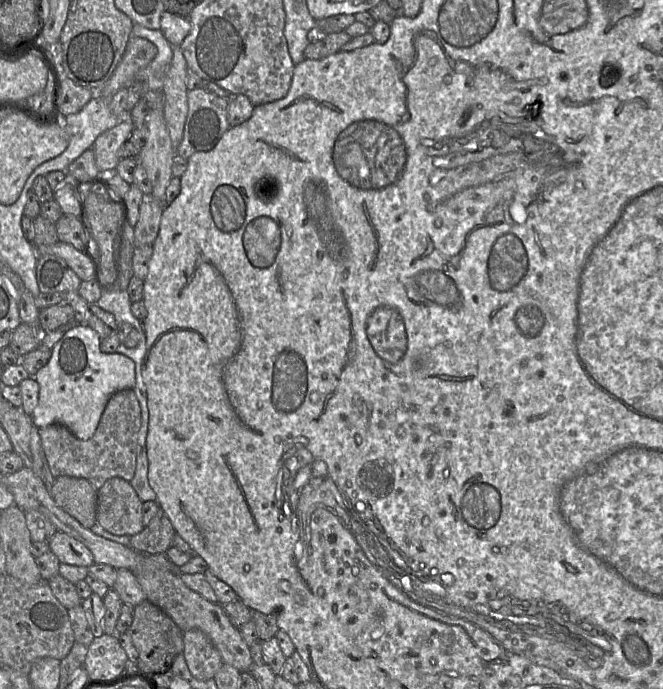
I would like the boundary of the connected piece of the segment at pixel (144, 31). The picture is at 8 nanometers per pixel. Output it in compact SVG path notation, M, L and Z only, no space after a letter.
M133 23L131 37L140 37L151 41L157 47L157 55L153 61L135 76L135 81L145 82L148 90L163 89L163 79L172 58L172 45L160 30L148 29L138 23Z

